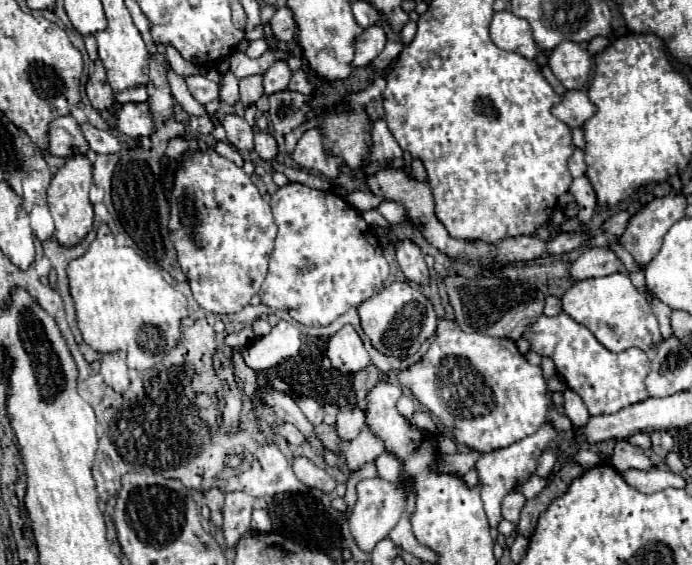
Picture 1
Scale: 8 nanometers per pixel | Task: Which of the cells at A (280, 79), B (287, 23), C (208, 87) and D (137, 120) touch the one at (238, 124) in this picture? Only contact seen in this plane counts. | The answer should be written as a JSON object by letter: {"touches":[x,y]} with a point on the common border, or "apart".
{"A":"apart","B":"apart","C":"apart","D":"apart"}

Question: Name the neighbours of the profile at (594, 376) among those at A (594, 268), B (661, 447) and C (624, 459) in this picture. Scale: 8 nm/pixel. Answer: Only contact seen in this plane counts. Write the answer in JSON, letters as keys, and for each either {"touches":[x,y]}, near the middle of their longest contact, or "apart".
{"A":"apart","B":"apart","C":"apart"}

